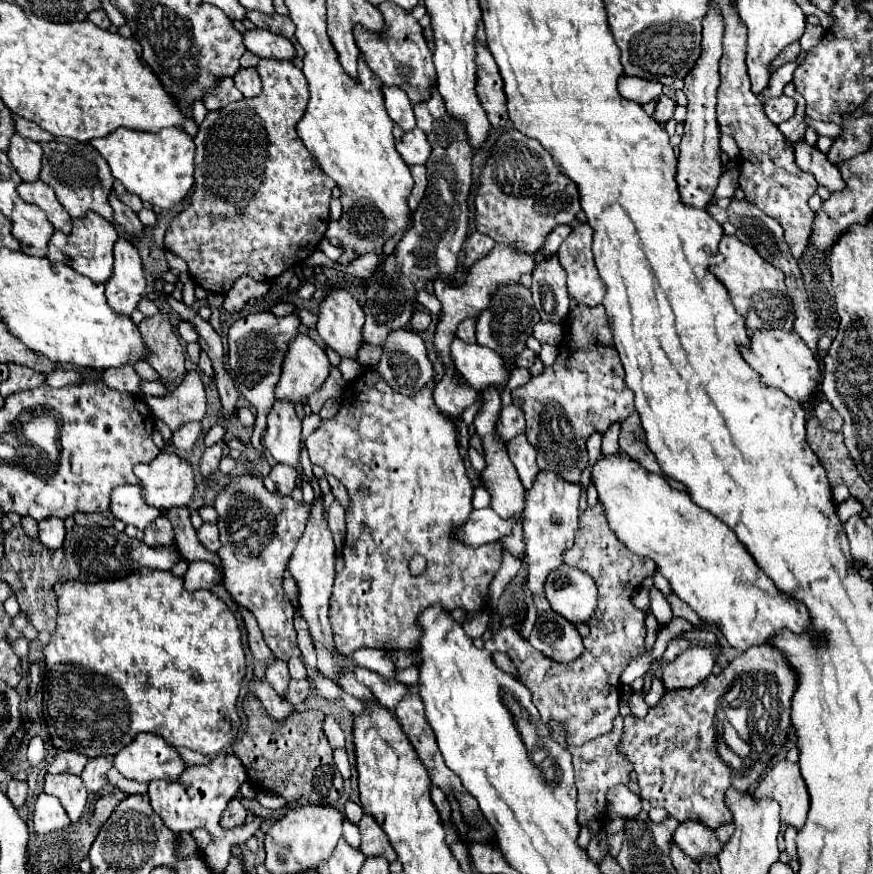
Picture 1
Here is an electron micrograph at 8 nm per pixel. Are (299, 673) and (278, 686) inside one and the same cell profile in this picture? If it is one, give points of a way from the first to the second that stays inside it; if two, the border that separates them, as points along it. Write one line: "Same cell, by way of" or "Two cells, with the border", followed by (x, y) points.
Two cells, with the border (287, 661), (290, 677), (292, 679)

